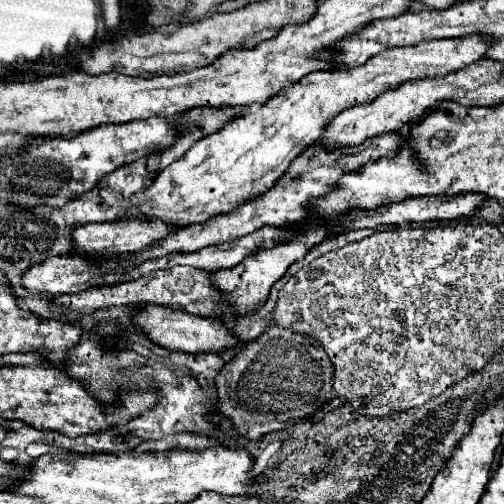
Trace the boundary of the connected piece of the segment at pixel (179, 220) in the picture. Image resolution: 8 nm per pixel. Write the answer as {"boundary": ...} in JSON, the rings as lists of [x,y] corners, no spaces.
{"boundary":[[[465,36],[465,38],[451,38],[451,40],[431,40],[421,42],[415,46],[403,46],[403,48],[391,48],[375,54],[369,58],[363,66],[351,68],[351,70],[325,70],[325,72],[311,72],[305,78],[301,78],[297,84],[285,88],[281,94],[271,98],[265,106],[259,106],[257,110],[247,112],[245,116],[239,116],[231,122],[227,122],[221,130],[201,138],[195,142],[179,160],[169,164],[165,170],[161,170],[155,180],[141,192],[137,192],[129,206],[127,206],[127,220],[131,218],[143,218],[143,220],[161,220],[169,222],[173,228],[185,228],[191,224],[203,224],[209,218],[215,218],[219,214],[229,214],[237,210],[243,202],[255,200],[257,196],[265,194],[289,168],[291,160],[299,156],[305,146],[317,142],[331,118],[335,114],[357,106],[365,102],[373,102],[379,94],[397,88],[409,80],[421,80],[421,78],[437,78],[451,74],[455,70],[461,70],[477,60],[481,60],[487,52],[489,42],[479,36]]]}

